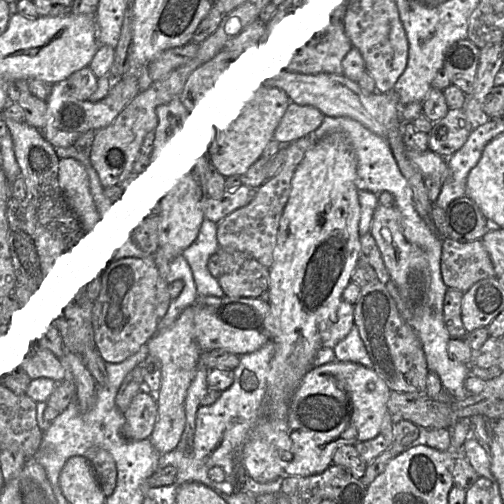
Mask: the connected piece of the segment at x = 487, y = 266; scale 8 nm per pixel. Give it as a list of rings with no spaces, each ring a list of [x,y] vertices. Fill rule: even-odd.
[[[450,237],[442,239],[441,275],[448,288],[466,292],[478,281],[496,276],[482,240],[460,242]]]

